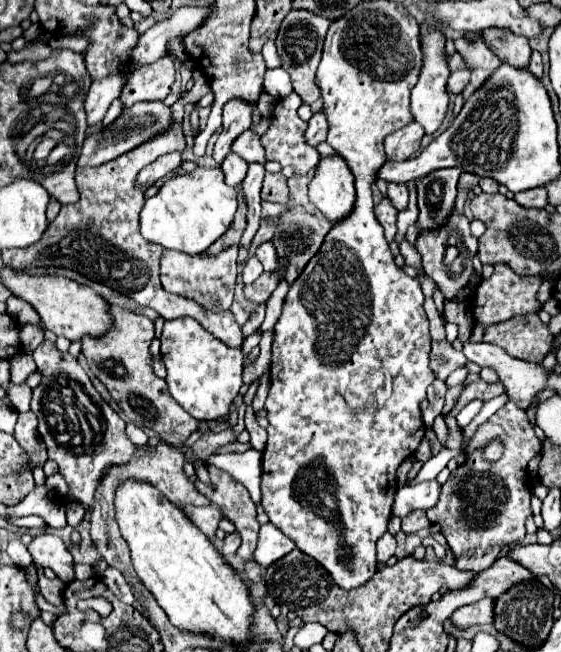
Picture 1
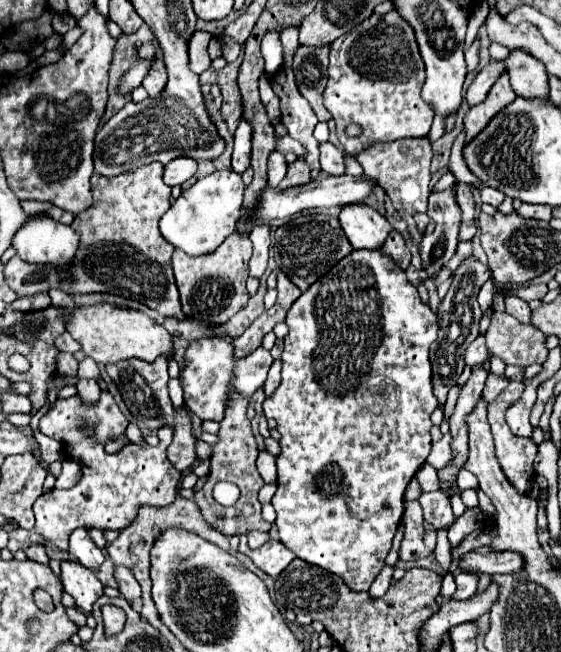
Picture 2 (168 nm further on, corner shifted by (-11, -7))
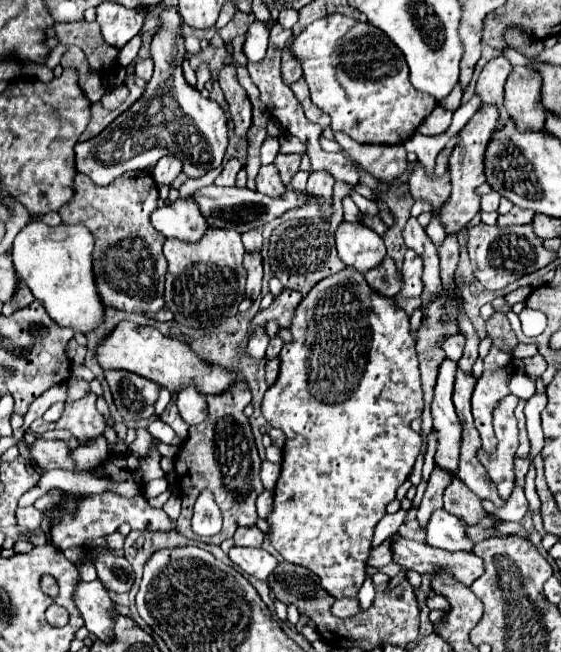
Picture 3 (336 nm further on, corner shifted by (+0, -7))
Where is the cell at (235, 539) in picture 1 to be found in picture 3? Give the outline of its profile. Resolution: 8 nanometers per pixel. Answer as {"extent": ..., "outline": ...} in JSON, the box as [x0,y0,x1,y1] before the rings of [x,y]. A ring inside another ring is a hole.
{"extent":[233,525,265,547],"outline":[[[251,525],[251,527],[237,529],[233,539],[235,539],[235,545],[241,545],[241,547],[261,547],[265,535],[257,525]]]}

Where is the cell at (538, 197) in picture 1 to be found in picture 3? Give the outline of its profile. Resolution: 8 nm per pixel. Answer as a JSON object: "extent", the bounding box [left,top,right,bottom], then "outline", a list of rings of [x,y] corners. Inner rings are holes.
{"extent":[497,207,535,227],"outline":[[[513,207],[507,215],[499,215],[497,225],[501,225],[501,227],[507,227],[507,225],[525,225],[525,223],[531,223],[533,217],[535,217],[533,211],[525,211],[521,207]]]}

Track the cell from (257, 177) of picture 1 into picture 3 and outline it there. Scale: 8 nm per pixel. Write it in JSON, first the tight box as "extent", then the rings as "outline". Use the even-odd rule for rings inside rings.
{"extent":[245,253,263,301],"outline":[[[257,253],[245,255],[245,269],[247,269],[247,293],[245,297],[255,301],[261,295],[261,281],[263,281],[263,265]]]}

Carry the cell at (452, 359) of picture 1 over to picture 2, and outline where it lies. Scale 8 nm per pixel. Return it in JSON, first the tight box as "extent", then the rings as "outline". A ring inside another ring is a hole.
{"extent":[430,255,490,407],"outline":[[[470,255],[468,259],[464,259],[458,269],[452,275],[452,285],[446,293],[446,297],[442,299],[440,307],[438,307],[438,317],[440,317],[440,331],[438,331],[438,339],[432,345],[430,351],[430,359],[432,359],[432,381],[434,381],[434,393],[438,397],[440,407],[444,407],[446,395],[450,391],[452,385],[456,385],[456,379],[460,377],[462,369],[464,369],[464,347],[468,347],[468,343],[472,343],[472,339],[478,337],[478,323],[480,323],[480,307],[478,307],[478,291],[484,285],[484,281],[490,279],[490,271],[486,265],[482,265],[482,261],[476,255]]]}

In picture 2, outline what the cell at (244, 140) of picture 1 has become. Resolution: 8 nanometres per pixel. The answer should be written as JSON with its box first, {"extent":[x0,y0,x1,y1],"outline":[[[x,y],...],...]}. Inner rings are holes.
{"extent":[268,151,286,187],"outline":[[[272,151],[272,155],[268,155],[268,187],[276,187],[286,177],[286,167],[282,153]]]}

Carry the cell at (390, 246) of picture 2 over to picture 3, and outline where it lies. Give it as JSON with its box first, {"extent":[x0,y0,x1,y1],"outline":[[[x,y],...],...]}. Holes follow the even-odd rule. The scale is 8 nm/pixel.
{"extent":[365,257,401,297],"outline":[[[389,257],[379,267],[367,271],[365,281],[369,283],[369,287],[373,287],[373,291],[377,291],[379,295],[385,295],[385,297],[393,297],[401,289],[399,271],[397,271],[393,259],[389,259]]]}

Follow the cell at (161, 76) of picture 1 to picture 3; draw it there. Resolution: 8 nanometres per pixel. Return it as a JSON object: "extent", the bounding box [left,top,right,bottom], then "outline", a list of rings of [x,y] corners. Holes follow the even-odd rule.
{"extent":[135,59,153,81],"outline":[[[137,59],[135,61],[135,75],[149,81],[151,75],[153,75],[153,59]]]}

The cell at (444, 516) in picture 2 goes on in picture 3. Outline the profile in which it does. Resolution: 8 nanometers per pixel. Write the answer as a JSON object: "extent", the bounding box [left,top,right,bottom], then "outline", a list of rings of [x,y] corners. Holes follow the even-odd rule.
{"extent":[427,509,473,553],"outline":[[[439,509],[431,515],[427,525],[427,543],[445,551],[467,551],[473,553],[473,543],[467,537],[467,527],[445,509]]]}

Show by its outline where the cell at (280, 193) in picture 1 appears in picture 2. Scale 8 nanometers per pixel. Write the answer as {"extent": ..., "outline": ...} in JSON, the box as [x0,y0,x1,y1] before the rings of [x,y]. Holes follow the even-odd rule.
{"extent":[278,159,310,191],"outline":[[[296,159],[292,165],[288,165],[288,173],[282,179],[282,183],[278,185],[280,191],[286,191],[288,187],[300,187],[302,183],[310,181],[310,169],[304,163],[304,159]]]}

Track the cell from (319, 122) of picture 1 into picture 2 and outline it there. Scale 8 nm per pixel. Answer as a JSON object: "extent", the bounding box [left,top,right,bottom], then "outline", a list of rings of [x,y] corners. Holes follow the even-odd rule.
{"extent":[320,141,344,175],"outline":[[[330,141],[320,143],[320,165],[330,175],[342,175],[344,173],[344,159],[342,151],[334,147]]]}

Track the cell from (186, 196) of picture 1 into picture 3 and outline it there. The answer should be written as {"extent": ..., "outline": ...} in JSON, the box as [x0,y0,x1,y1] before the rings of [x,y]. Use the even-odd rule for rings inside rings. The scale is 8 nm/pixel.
{"extent":[151,199,209,241],"outline":[[[177,199],[171,205],[157,207],[151,215],[151,225],[165,237],[181,241],[199,241],[209,227],[193,199]]]}

